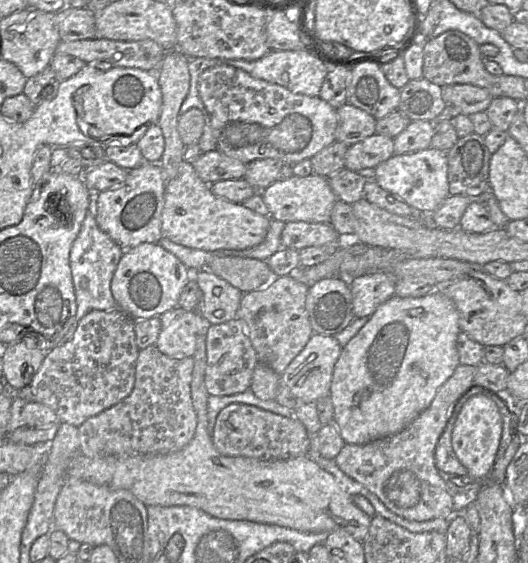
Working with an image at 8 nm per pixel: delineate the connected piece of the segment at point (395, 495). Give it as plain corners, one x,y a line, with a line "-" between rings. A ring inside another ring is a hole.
459,364
439,387
430,405
400,432
360,445
345,443
334,459
339,469
405,519
450,519
455,514
453,500
435,465
435,447
454,406
473,385
475,372
476,366

